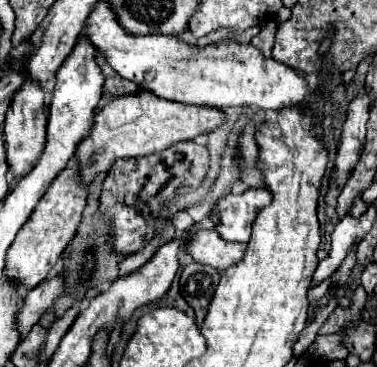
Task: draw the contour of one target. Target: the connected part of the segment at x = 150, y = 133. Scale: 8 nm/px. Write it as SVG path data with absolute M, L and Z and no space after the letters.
M149 91L121 95L111 103L107 103L101 111L97 111L89 135L75 149L81 181L83 185L89 185L95 179L95 175L107 173L117 159L159 153L179 141L211 133L221 121L223 121L221 109L181 105L167 99L157 99L157 95L151 95Z

